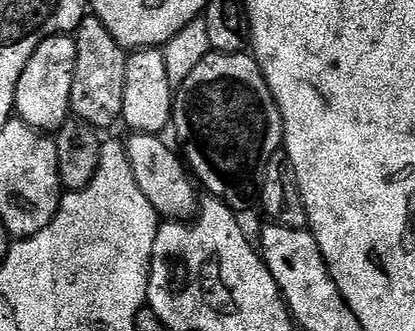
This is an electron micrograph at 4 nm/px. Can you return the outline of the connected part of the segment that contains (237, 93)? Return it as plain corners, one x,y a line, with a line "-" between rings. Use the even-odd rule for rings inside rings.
218,53
205,55
198,67
186,76
186,81
175,90
172,103
172,124
180,140
183,160
191,176
202,186
205,194
216,197
232,210
241,211
255,202
262,174
269,161
281,152
284,144
284,120
278,103
266,83
255,56
243,53

